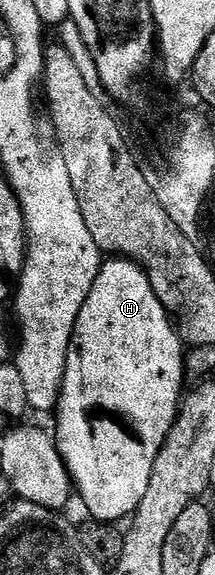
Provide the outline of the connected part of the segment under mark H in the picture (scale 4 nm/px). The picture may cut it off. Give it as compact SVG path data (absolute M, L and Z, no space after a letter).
M113 257L105 261L76 322L76 337L68 354L58 407L60 454L78 491L78 498L84 501L85 508L100 524L135 515L148 495L152 479L156 476L156 463L172 437L182 410L182 399L186 394L184 378L186 347L144 269L127 258Z

